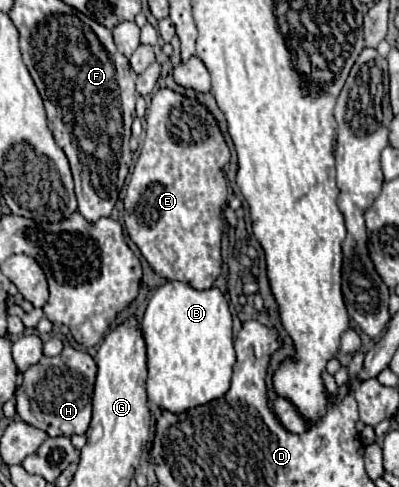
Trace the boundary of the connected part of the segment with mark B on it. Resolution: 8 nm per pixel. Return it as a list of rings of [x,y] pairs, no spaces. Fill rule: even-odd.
[[[178,280],[162,284],[148,302],[142,332],[148,352],[146,388],[154,404],[170,412],[184,412],[228,392],[236,352],[232,314],[220,288],[194,290],[188,282]]]

